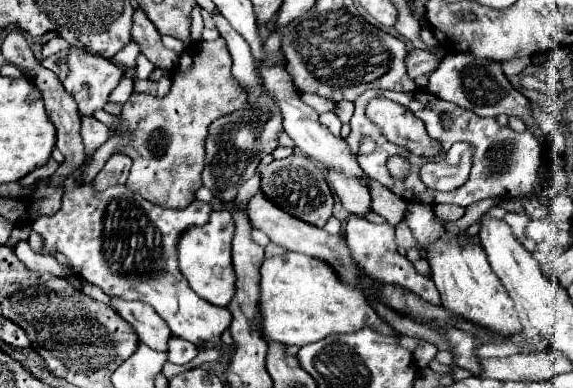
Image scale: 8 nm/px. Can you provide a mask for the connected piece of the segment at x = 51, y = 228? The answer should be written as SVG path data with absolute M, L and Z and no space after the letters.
M81 185L73 191L67 191L63 195L63 207L51 215L51 217L39 217L31 227L43 237L43 249L49 255L61 253L67 257L69 267L75 275L79 275L83 281L97 285L107 293L109 297L119 297L125 301L141 301L151 305L169 325L173 335L195 343L197 347L219 347L221 335L231 325L231 313L227 307L209 305L209 301L201 301L193 289L189 289L189 283L185 277L181 277L181 269L177 265L177 237L185 233L185 229L201 227L209 221L211 207L201 201L193 201L185 209L165 209L159 205L153 205L151 201L145 201L125 185L109 187L103 193L97 193L93 185Z

